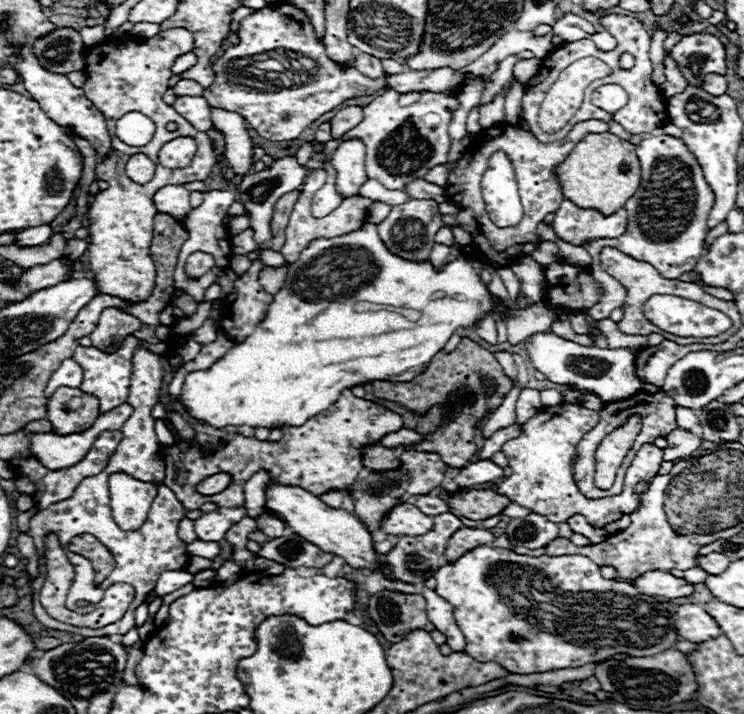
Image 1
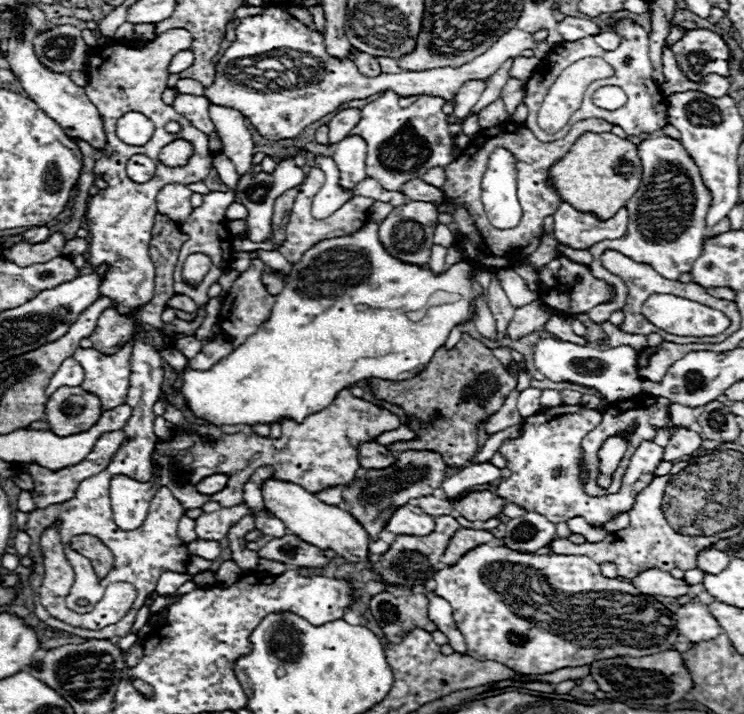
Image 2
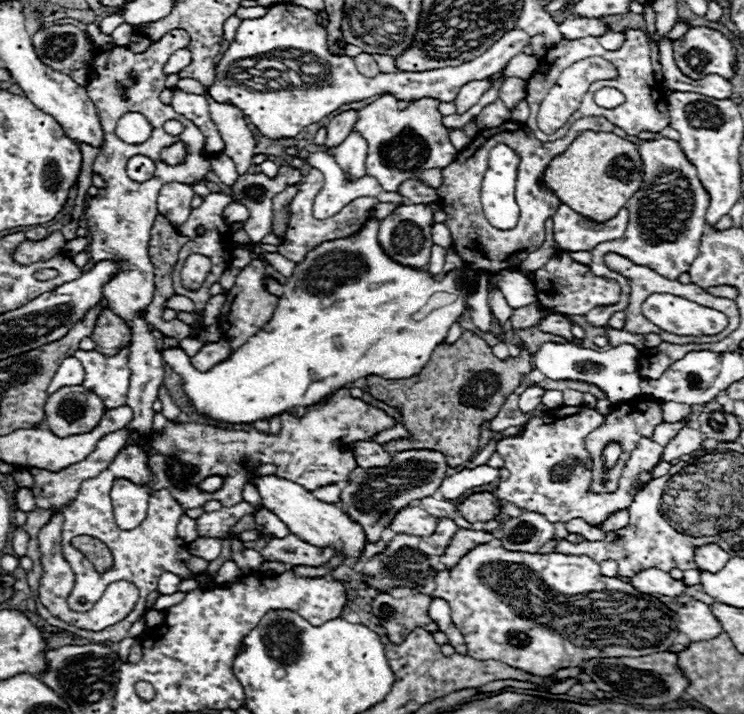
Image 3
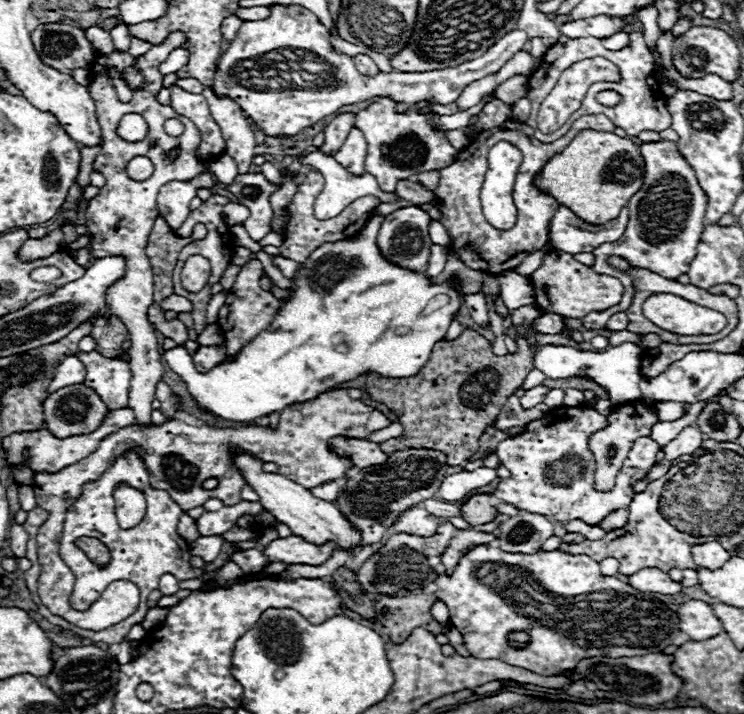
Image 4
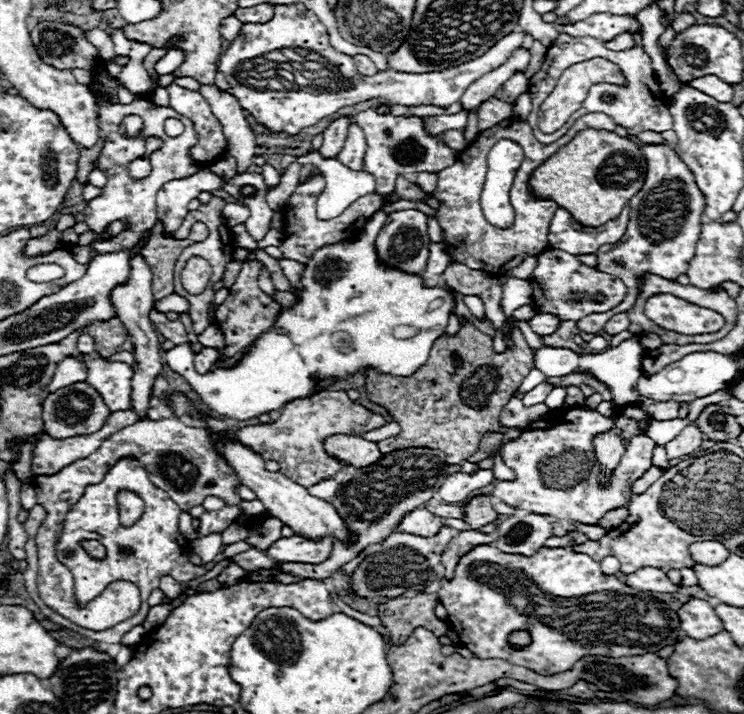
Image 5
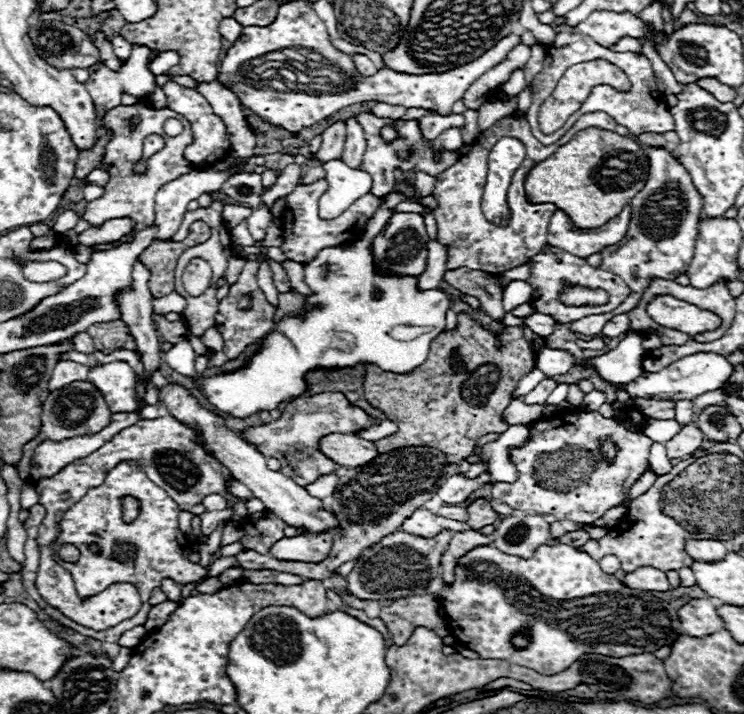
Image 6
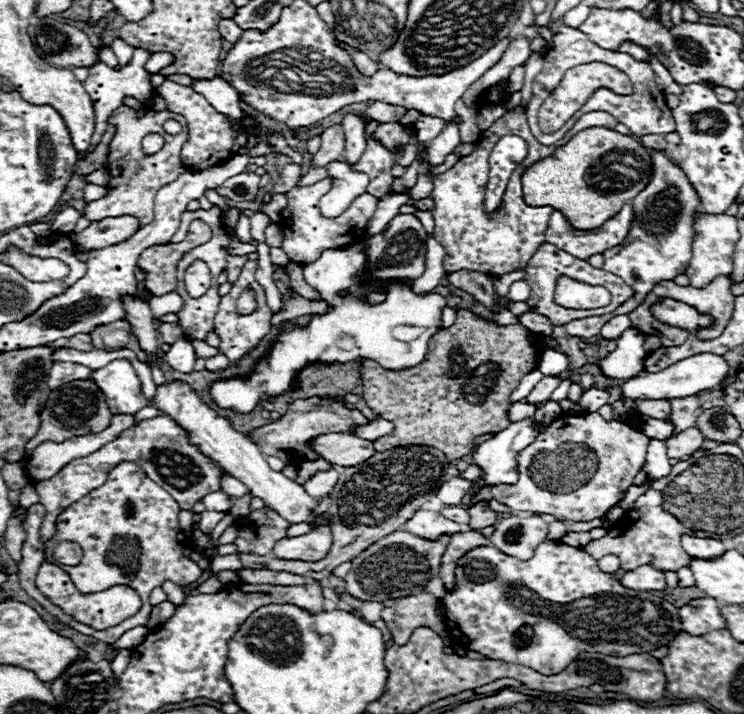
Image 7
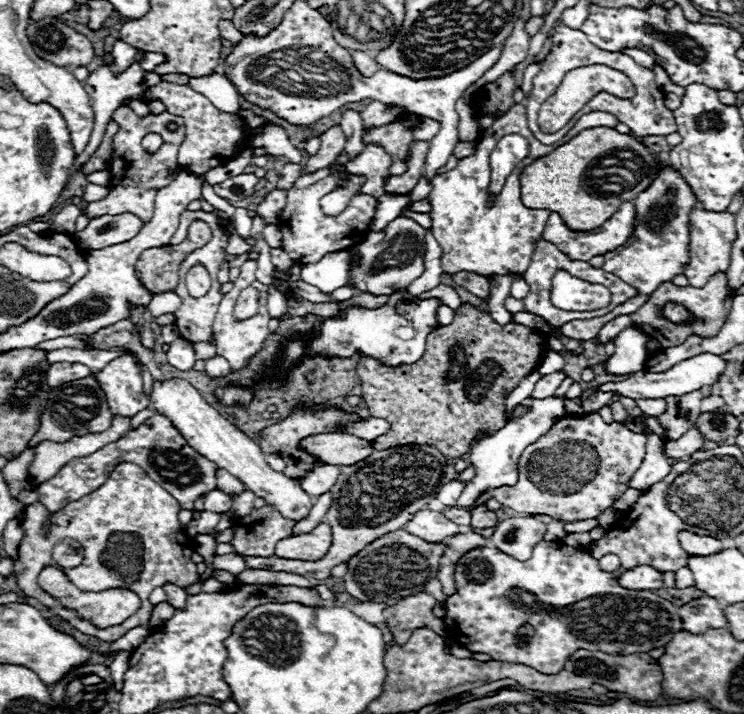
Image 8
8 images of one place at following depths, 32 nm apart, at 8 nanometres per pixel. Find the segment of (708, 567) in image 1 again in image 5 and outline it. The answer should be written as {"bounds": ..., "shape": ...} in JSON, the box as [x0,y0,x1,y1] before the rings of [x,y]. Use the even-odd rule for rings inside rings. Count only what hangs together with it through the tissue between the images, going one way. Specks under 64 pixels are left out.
{"bounds":[688,540,728,564],"shape":[[[706,540],[706,542],[692,542],[688,546],[690,556],[698,564],[720,564],[724,556],[728,556],[728,550],[718,540]]]}

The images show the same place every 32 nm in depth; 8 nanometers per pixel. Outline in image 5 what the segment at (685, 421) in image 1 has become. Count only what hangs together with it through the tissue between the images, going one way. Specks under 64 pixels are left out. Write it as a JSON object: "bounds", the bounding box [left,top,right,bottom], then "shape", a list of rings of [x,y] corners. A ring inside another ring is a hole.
{"bounds":[638,398,678,420],"shape":[[[638,398],[638,406],[656,420],[678,418],[678,404],[674,404],[674,402],[654,402],[654,400],[648,400],[648,398]]]}

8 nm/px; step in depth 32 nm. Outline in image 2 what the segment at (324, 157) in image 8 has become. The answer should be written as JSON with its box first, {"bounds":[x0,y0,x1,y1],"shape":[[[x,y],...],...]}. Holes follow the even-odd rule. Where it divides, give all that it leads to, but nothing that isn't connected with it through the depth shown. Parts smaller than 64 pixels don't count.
{"bounds":[328,108,360,144],"shape":[[[348,108],[338,112],[330,124],[328,124],[328,144],[338,144],[340,140],[344,140],[348,136],[348,132],[358,124],[360,120],[360,112],[356,108]]]}

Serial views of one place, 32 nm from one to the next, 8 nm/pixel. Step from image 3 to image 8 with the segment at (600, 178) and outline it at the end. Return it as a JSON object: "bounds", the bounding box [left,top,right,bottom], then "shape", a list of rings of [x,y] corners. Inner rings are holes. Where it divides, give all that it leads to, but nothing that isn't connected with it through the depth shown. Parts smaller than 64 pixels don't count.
{"bounds":[520,126,658,230],"shape":[[[604,126],[588,128],[522,170],[520,198],[526,208],[558,212],[570,230],[594,230],[602,226],[622,202],[630,202],[644,192],[658,170],[656,156],[634,136]]]}

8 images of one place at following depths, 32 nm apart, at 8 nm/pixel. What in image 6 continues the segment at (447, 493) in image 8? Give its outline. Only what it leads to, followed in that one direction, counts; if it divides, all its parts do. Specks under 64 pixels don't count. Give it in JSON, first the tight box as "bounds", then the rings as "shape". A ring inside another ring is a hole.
{"bounds":[438,474,488,504],"shape":[[[456,474],[456,476],[450,476],[438,490],[438,496],[444,504],[462,504],[470,492],[474,492],[476,488],[488,484],[488,474],[480,474],[478,478],[470,480],[470,478],[464,478],[462,474]]]}

